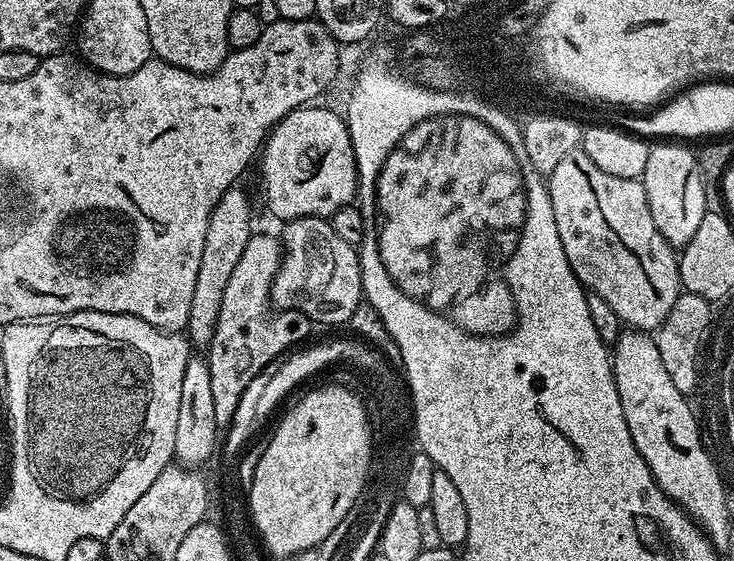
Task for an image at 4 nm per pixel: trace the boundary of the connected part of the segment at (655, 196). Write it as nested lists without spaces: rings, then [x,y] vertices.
[[[660,142],[652,148],[650,158],[646,158],[646,170],[642,183],[646,190],[646,202],[650,202],[650,214],[654,217],[654,226],[666,242],[673,248],[683,249],[694,238],[694,230],[702,222],[706,206],[706,194],[702,186],[702,174],[698,170],[697,153],[683,148],[680,142]]]

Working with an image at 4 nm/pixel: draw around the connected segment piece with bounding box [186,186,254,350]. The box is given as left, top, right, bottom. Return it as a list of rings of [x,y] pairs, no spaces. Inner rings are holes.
[[[233,186],[218,198],[214,214],[210,214],[210,226],[206,230],[206,247],[202,249],[202,266],[198,268],[198,283],[194,286],[194,299],[190,306],[190,318],[186,335],[193,349],[207,349],[214,338],[214,326],[218,322],[218,310],[222,310],[222,297],[230,277],[242,259],[242,250],[254,235],[252,228],[252,200],[240,189]]]

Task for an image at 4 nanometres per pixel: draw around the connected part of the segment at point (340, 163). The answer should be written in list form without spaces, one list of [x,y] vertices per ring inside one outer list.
[[[305,106],[296,108],[290,114],[286,114],[286,118],[279,120],[272,127],[268,134],[267,140],[262,145],[262,151],[258,156],[258,168],[260,164],[260,188],[264,191],[264,204],[280,219],[280,222],[297,220],[298,218],[306,218],[307,216],[322,216],[331,218],[342,206],[353,203],[357,199],[358,189],[356,187],[356,159],[354,158],[354,150],[352,149],[352,139],[348,133],[348,126],[343,115],[340,116],[336,112],[331,112],[328,108],[316,108],[320,106]]]

